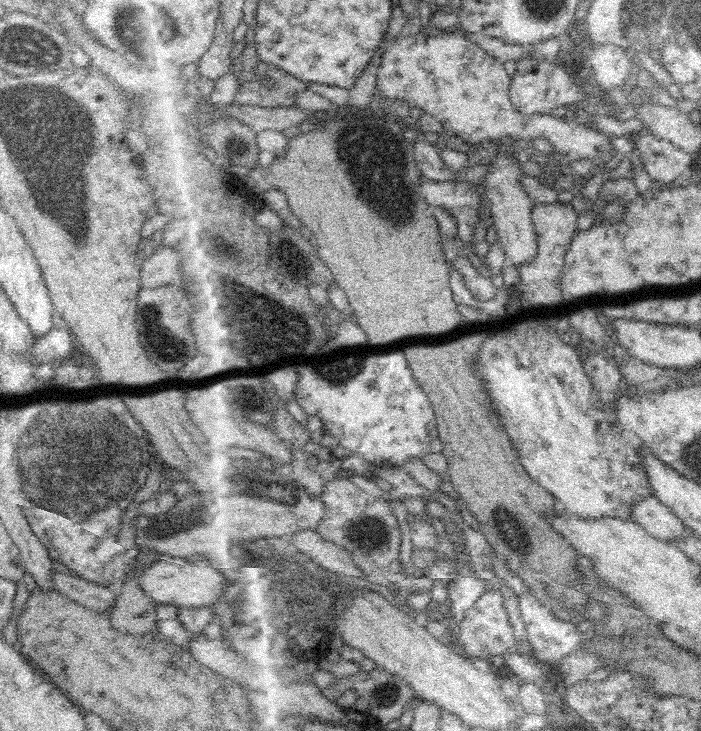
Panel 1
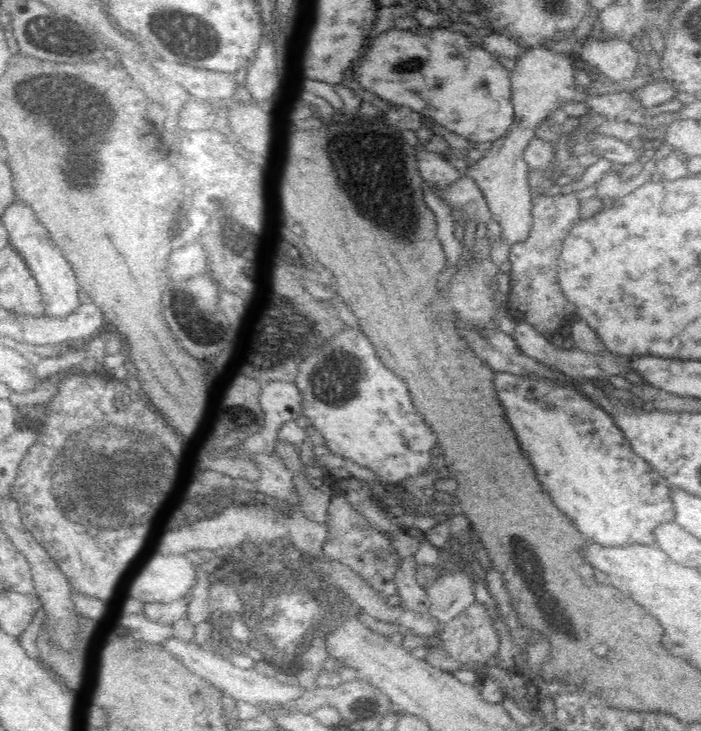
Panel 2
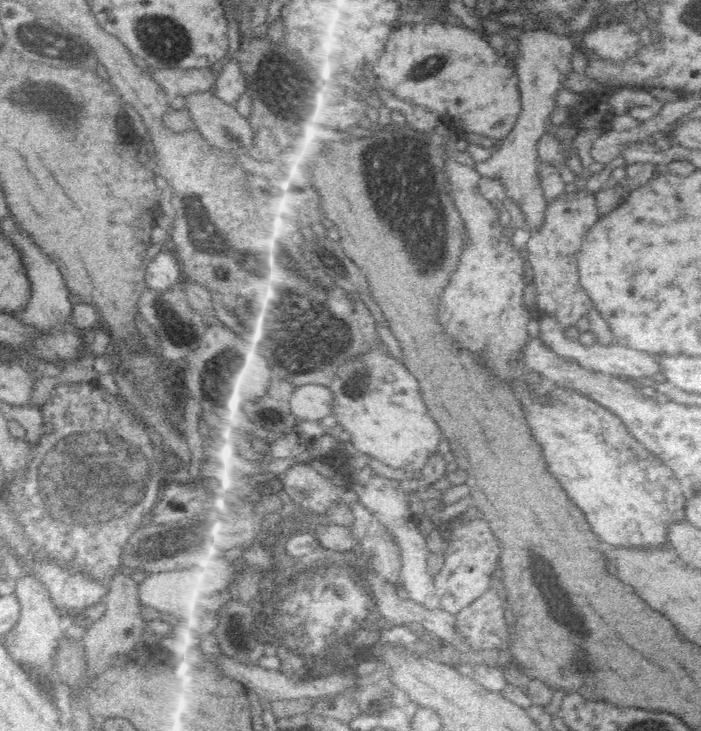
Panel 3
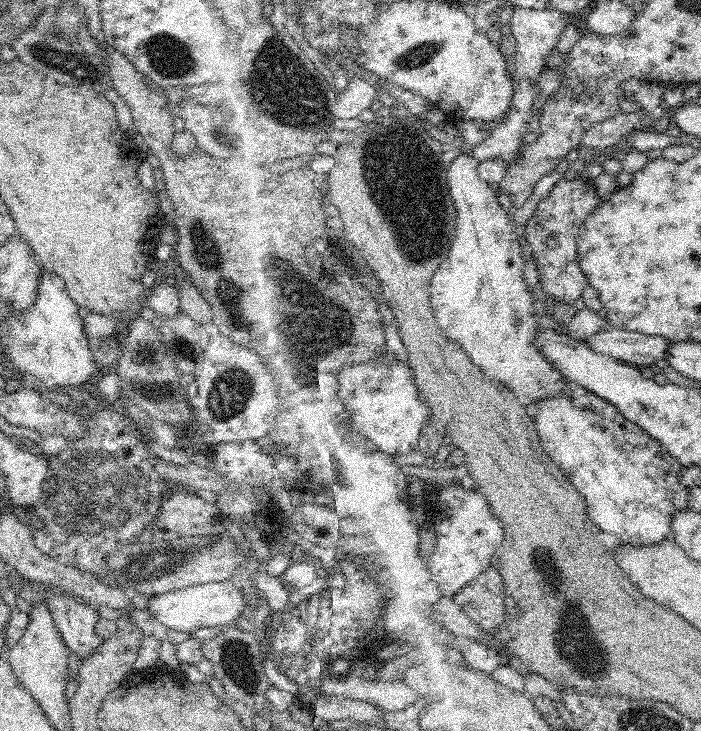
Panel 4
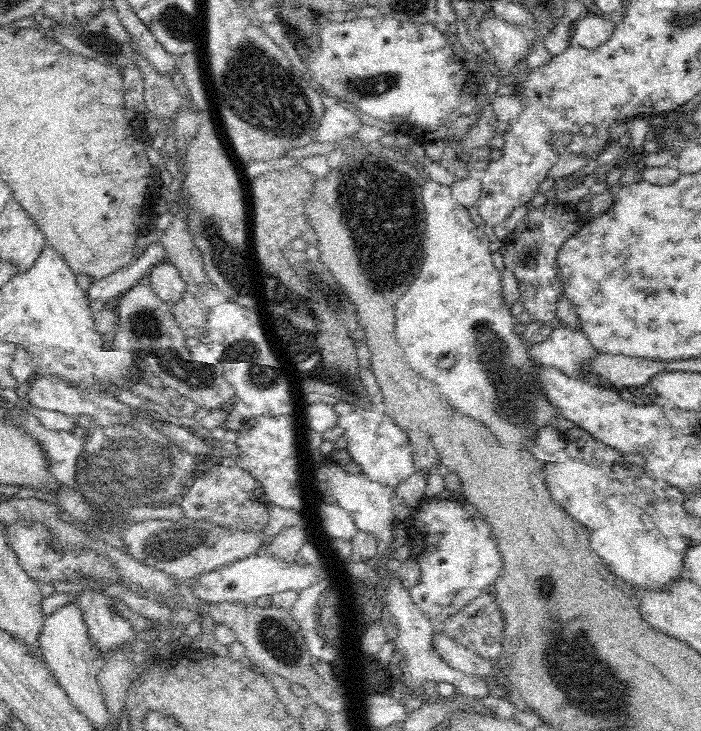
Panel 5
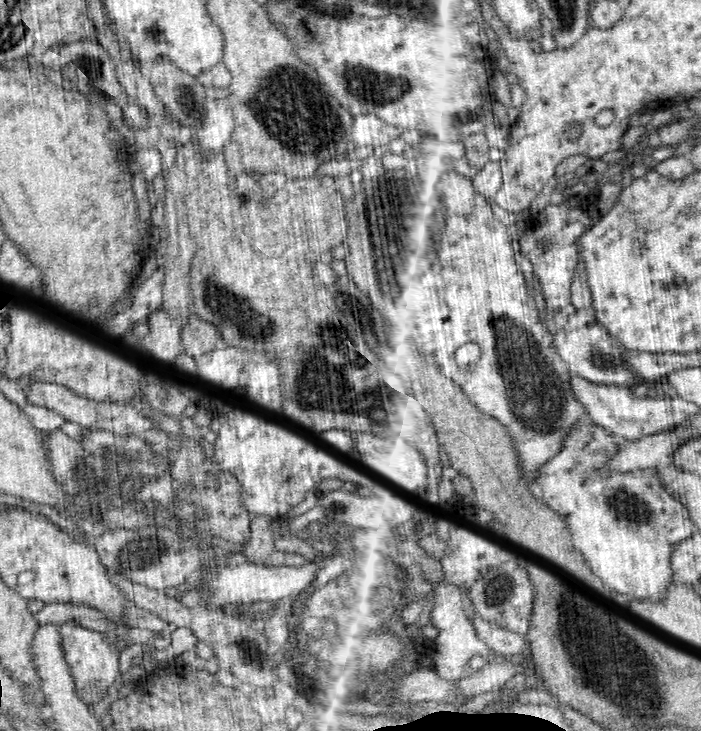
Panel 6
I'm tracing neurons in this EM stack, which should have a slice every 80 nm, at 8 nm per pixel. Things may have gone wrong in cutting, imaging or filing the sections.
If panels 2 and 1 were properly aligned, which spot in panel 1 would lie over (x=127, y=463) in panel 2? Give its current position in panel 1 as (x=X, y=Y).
(x=92, y=444)

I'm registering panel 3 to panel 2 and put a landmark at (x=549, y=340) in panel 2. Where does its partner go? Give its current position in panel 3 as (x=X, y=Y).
(x=565, y=337)

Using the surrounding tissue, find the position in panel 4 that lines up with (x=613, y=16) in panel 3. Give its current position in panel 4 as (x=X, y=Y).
(x=609, y=0)

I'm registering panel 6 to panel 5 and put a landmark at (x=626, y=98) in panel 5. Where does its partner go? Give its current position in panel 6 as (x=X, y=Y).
(x=639, y=87)

